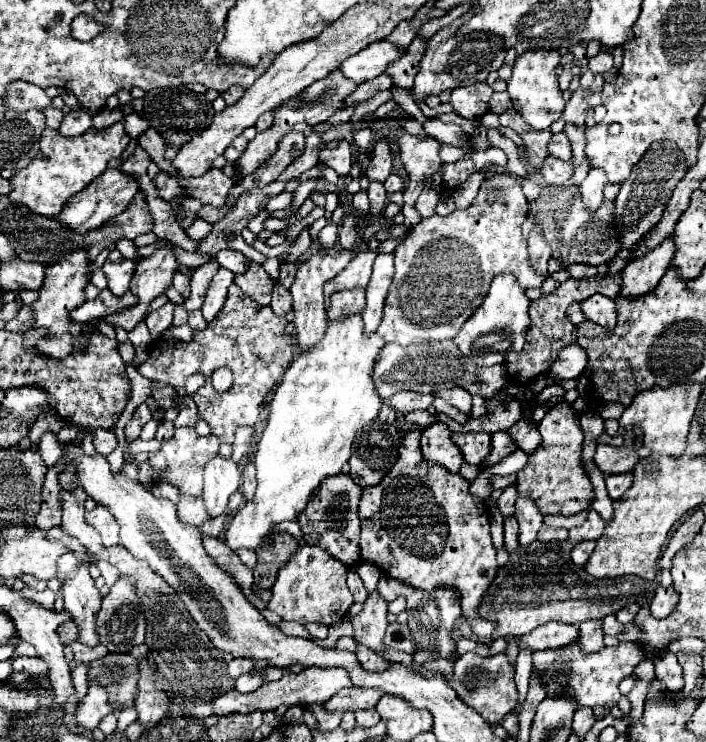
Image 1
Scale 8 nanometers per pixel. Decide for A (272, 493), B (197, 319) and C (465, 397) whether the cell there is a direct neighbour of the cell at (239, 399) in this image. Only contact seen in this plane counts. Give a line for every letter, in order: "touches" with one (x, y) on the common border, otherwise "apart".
A: touches (282, 377)
B: touches (202, 330)
C: apart

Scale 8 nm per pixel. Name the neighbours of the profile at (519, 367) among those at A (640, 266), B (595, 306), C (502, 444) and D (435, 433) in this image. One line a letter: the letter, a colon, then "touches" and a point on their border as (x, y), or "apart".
A: touches (622, 281)
B: touches (596, 293)
C: apart
D: apart

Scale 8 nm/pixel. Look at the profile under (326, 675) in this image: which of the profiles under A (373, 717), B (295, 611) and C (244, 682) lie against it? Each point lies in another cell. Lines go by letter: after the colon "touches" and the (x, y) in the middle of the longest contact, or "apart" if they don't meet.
A: apart
B: apart
C: touches (250, 691)

